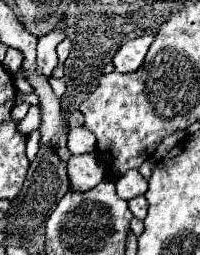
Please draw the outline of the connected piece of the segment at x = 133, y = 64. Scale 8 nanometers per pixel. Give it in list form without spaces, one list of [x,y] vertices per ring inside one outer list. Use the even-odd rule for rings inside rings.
[[[141,36],[141,38],[135,38],[135,40],[129,40],[127,44],[123,44],[117,54],[113,56],[113,66],[117,72],[135,72],[141,64],[143,64],[143,58],[149,50],[153,42],[153,36]]]

